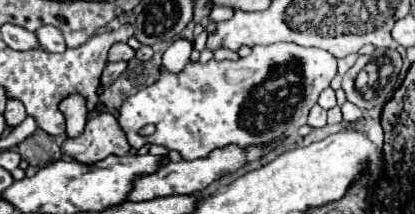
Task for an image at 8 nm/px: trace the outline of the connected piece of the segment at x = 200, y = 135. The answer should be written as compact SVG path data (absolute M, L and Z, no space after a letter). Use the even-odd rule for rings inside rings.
M278 42L278 44L268 44L268 46L254 46L254 48L252 48L252 54L246 56L246 58L240 58L238 62L230 62L230 60L220 60L220 62L218 62L218 60L214 60L214 58L208 60L206 64L202 64L202 62L188 62L188 64L182 68L182 72L178 72L178 74L168 72L164 66L160 66L160 78L158 78L154 84L146 86L144 90L138 90L136 94L132 94L132 96L128 96L126 100L122 100L118 124L120 124L120 128L124 130L124 134L126 134L128 142L130 142L130 146L136 148L136 150L142 148L142 146L148 142L148 144L164 146L164 148L168 148L168 150L178 150L178 152L184 156L184 160L194 160L194 158L202 158L202 154L210 154L210 150L214 150L214 148L218 148L218 146L230 144L230 142L238 142L238 146L250 146L250 144L254 144L254 142L270 142L270 138L274 138L274 134L286 134L286 136L296 134L296 130L306 124L310 106L314 106L314 104L318 102L320 92L322 92L326 86L330 86L330 80L334 78L334 74L336 74L336 58L334 58L330 52L320 50L320 48L304 48L304 46L298 46L298 44L294 44L294 42ZM146 124L152 124L152 126L154 126L154 132L152 132L150 136L142 136L142 134L140 134L140 130L142 130Z

